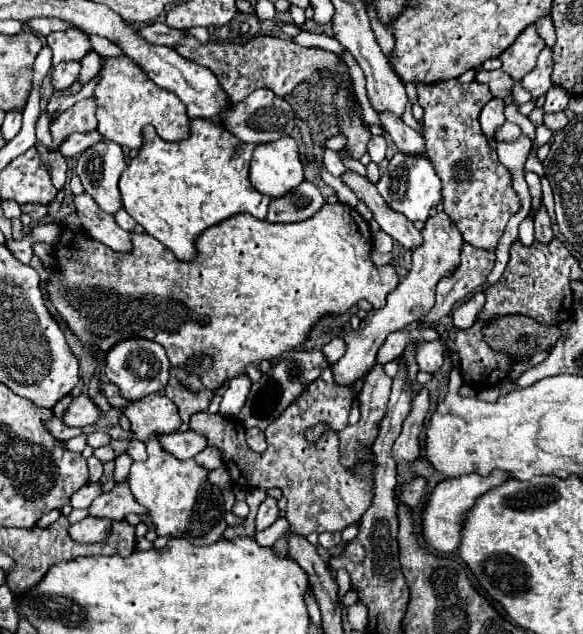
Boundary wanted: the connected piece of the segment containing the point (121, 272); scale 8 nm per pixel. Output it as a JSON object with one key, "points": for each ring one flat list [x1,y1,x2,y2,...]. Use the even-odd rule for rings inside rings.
{"points":[[325,204,319,214,315,214,313,218,309,218,307,222,295,222,295,224,271,224,267,220,257,220,249,214,237,214,231,216,229,220,223,220,219,224,215,224,213,228,207,228,203,234,199,234,199,238,195,240,195,250,197,256,191,262,183,262,177,260,171,250,167,250,161,242,157,242,155,238,151,238,149,234,137,234,131,232,131,244,133,248,125,254,119,254,107,246,103,246,101,242,95,242,93,238,89,238,83,230,69,230,69,228,61,228,61,236,59,242,55,244,55,270,51,272,45,284,45,290,49,294,51,304,57,308,57,312,61,314,63,322,69,326,69,330,83,342,85,348,89,350,99,350,103,354,107,354,107,350,111,350,111,346,115,346,115,342,121,342,123,338,147,338,153,342,159,342,165,346,167,356,171,366,179,366,179,368,189,368,193,362,197,362,203,356,209,356,213,360,211,368,207,372,203,372,199,376,199,380,209,388,209,390,217,390,225,380,231,380,237,374,245,372,247,364,261,364,263,360,275,360,279,354,293,350,295,346,299,346,301,342,305,342,309,330,313,328,313,324,317,320,323,318,323,314,331,314,331,312,347,312,357,300,365,298,373,308,383,308,387,294,399,284,399,278,395,274,395,270,391,266,375,266,369,258,371,252,371,230,367,226,367,222,359,216,359,212,347,204]]}

